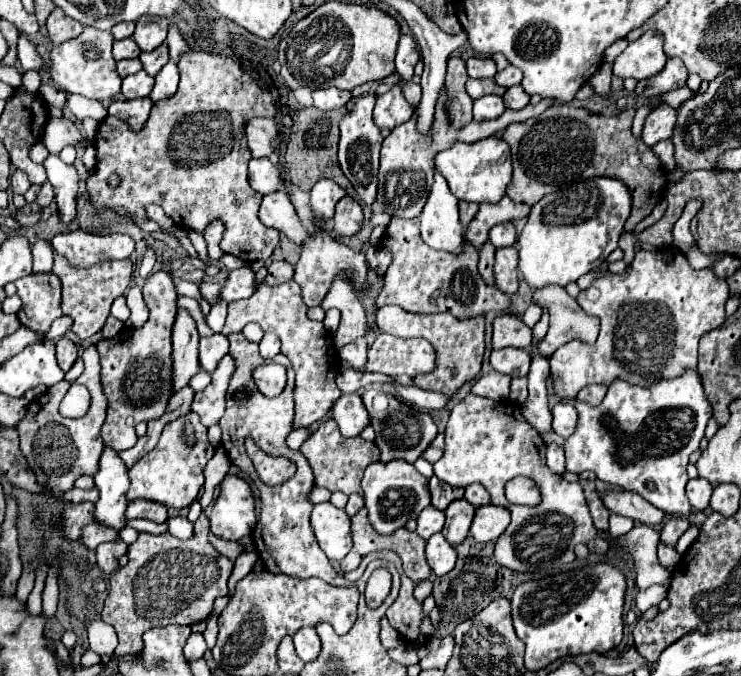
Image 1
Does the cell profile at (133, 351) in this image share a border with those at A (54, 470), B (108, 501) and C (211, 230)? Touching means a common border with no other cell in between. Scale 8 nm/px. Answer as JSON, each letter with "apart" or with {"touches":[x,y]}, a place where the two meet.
{"A":{"touches":[104,394]},"B":{"touches":[112,447]},"C":"apart"}

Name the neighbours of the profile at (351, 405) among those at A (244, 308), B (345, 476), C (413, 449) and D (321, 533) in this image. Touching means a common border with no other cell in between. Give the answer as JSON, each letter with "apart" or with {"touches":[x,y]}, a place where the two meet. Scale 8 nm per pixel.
{"A":{"touches":[334,402]},"B":{"touches":[340,431]},"C":{"touches":[366,410]},"D":"apart"}

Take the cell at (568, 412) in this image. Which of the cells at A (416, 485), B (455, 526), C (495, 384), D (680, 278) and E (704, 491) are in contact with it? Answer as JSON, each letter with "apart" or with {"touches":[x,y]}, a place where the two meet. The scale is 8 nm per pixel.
{"A":"apart","B":"apart","C":"apart","D":{"touches":[565,401]},"E":"apart"}

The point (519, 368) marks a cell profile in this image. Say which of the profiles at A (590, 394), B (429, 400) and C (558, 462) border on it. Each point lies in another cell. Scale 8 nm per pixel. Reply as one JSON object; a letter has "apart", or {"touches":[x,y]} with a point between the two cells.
{"A":"apart","B":"apart","C":"apart"}

